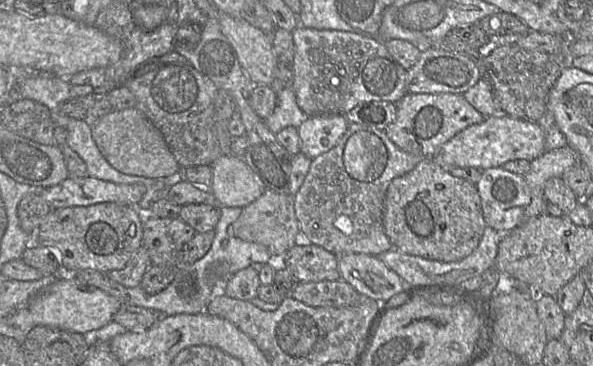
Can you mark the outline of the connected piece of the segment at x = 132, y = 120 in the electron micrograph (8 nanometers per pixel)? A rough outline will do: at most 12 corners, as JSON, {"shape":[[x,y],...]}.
{"shape":[[136,107],[91,121],[108,163],[163,178],[181,166]]}

